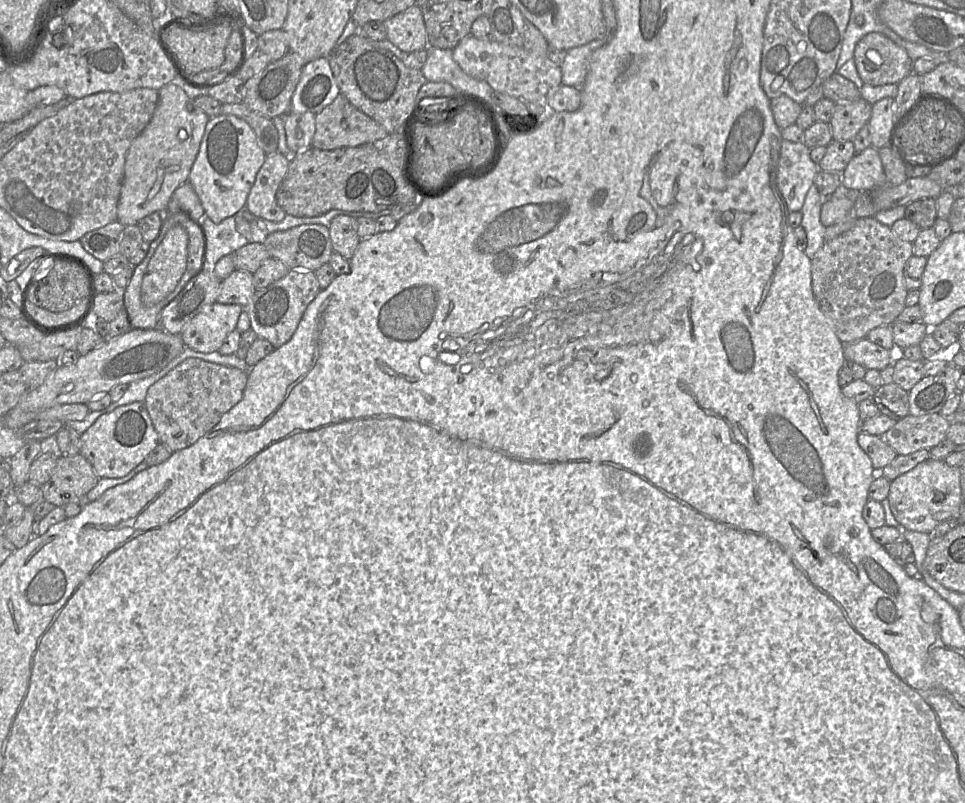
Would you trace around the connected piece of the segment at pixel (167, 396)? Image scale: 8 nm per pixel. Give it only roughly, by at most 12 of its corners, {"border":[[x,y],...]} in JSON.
{"border":[[187,358],[144,404],[172,453],[243,397],[248,370]]}

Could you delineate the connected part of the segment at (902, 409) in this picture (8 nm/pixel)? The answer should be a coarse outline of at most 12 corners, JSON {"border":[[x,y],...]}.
{"border":[[895,383],[881,385],[872,400],[896,421],[909,415],[908,392]]}

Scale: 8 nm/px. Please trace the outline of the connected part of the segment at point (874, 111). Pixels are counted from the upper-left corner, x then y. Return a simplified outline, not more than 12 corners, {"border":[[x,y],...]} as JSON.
{"border":[[894,98],[871,106],[871,147],[891,146],[896,127]]}

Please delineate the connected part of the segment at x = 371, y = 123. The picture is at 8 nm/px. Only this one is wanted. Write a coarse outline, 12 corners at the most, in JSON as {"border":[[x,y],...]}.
{"border":[[341,93],[315,114],[312,147],[334,150],[388,135]]}

